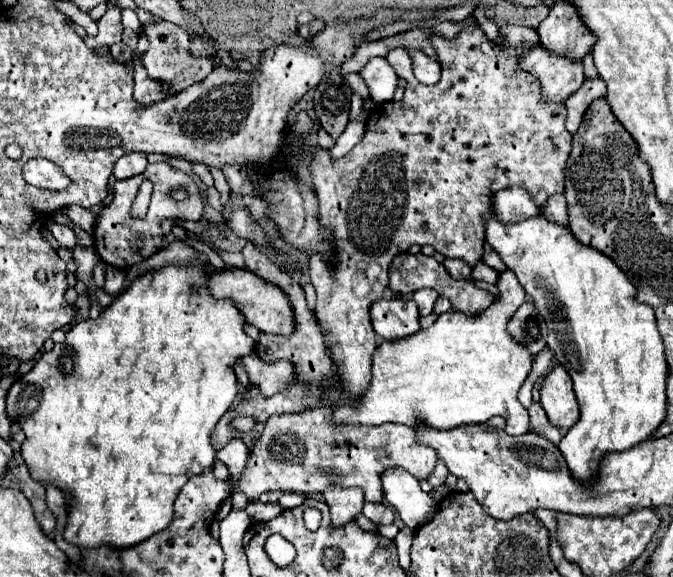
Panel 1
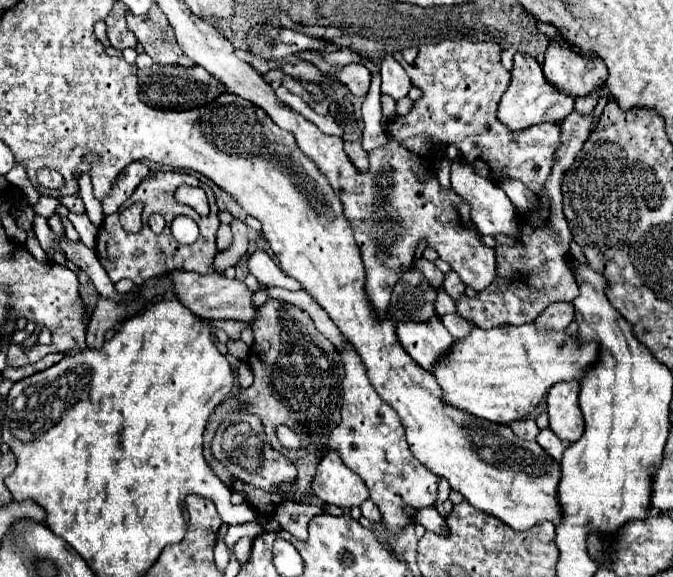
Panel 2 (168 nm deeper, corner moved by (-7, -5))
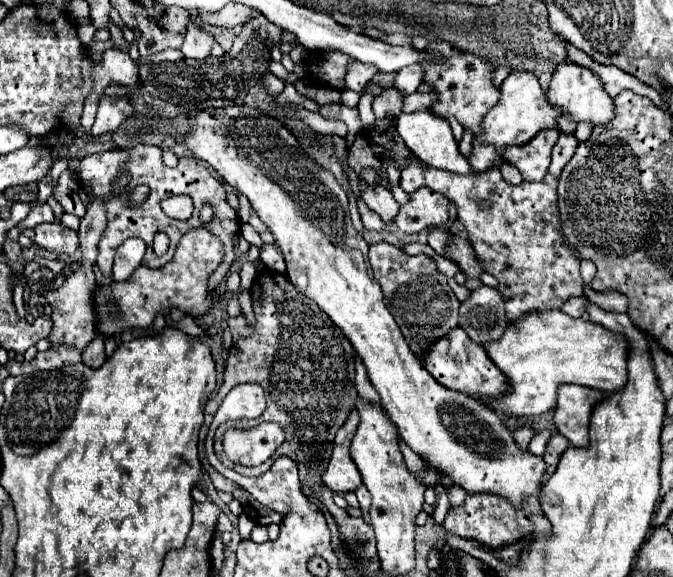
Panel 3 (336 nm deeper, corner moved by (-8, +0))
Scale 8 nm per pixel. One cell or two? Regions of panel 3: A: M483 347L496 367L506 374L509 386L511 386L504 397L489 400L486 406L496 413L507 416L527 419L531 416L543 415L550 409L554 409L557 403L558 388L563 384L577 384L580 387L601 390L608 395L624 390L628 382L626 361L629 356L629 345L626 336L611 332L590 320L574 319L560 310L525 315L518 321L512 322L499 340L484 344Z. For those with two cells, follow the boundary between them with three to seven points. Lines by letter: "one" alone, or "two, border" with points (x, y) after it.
A: one

